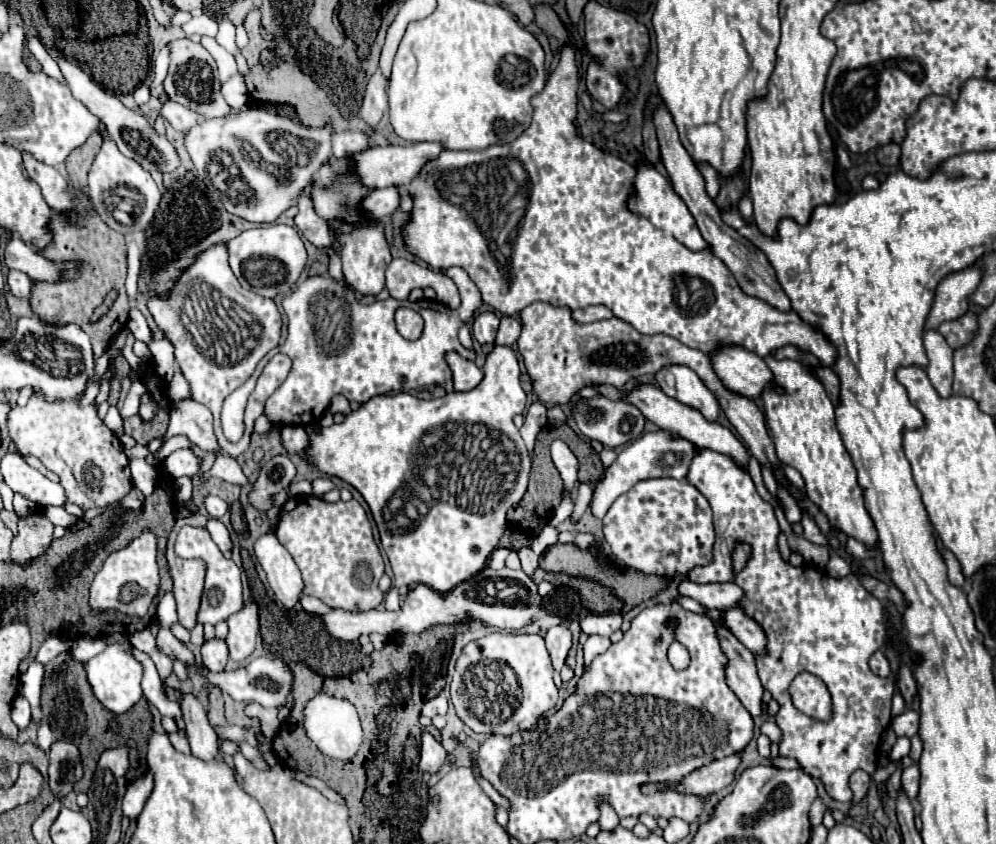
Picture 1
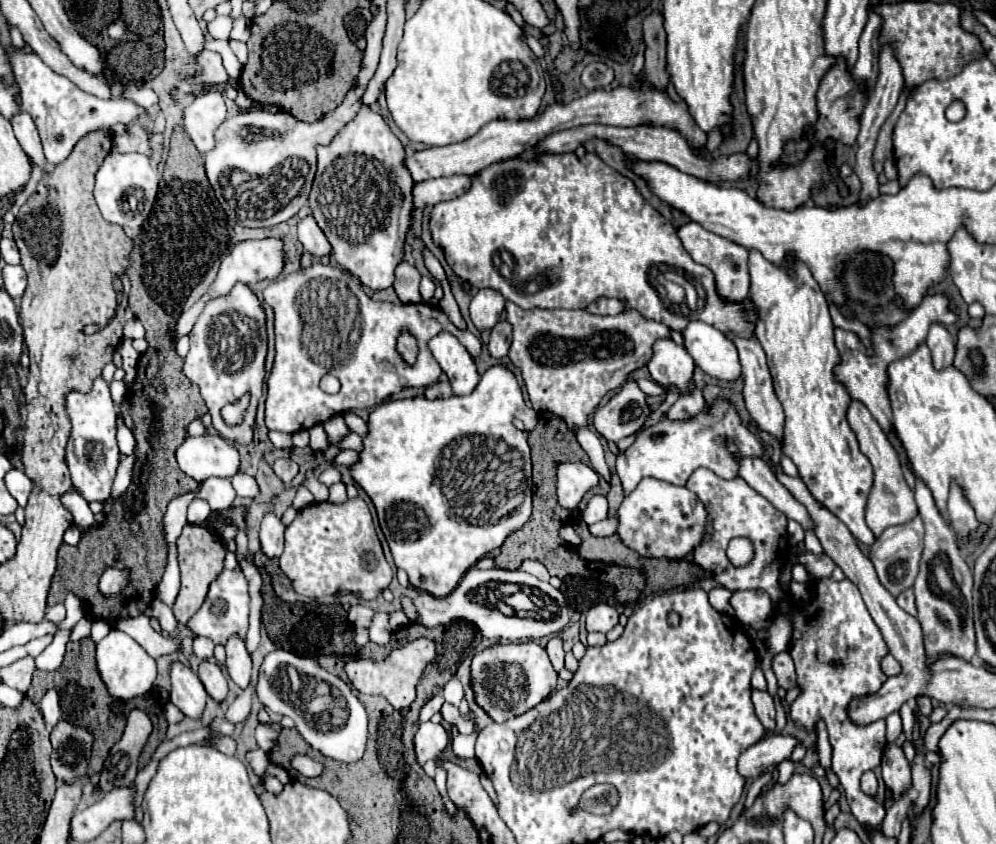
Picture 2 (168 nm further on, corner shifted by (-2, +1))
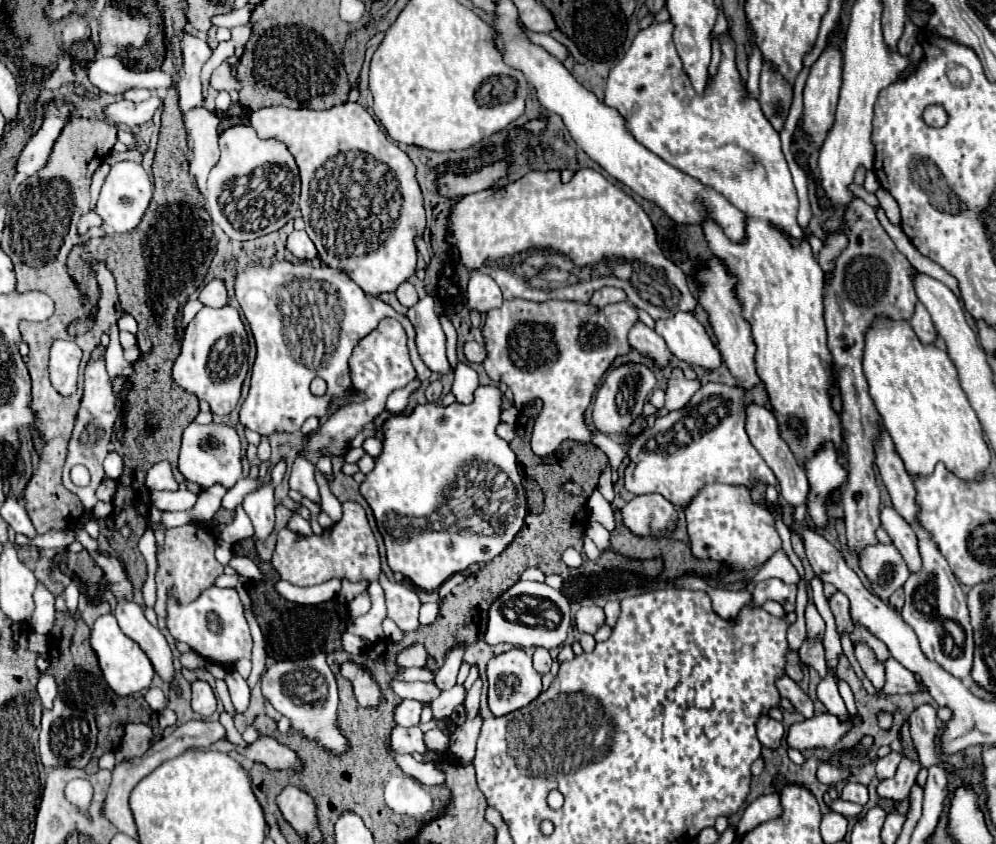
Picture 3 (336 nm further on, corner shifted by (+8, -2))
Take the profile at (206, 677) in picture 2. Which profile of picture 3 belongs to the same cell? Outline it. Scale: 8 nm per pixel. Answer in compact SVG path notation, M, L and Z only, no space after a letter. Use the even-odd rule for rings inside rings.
M193 681L193 697L191 697L191 705L193 711L197 711L201 717L211 717L217 711L217 697L215 691L211 689L209 683L205 681Z

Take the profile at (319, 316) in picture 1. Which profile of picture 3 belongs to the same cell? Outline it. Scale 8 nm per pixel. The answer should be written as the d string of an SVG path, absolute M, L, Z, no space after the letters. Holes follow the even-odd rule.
M289 261L273 263L269 269L249 265L237 275L235 293L257 343L251 387L239 419L247 429L259 435L295 433L309 417L325 417L333 399L355 395L347 361L355 345L385 317L393 317L405 327L417 379L427 381L431 377L431 371L417 353L415 327L411 321L377 297L365 295L361 287L339 269ZM315 377L327 381L327 391L321 397L309 391L309 383Z

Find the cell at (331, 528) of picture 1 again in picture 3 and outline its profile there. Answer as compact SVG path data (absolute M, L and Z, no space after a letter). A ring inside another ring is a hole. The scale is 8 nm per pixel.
M355 501L343 503L341 521L337 521L329 531L323 531L323 535L299 535L291 529L281 529L271 563L281 579L297 587L311 587L329 579L347 579L353 583L363 579L377 581L381 575L377 541L363 507Z

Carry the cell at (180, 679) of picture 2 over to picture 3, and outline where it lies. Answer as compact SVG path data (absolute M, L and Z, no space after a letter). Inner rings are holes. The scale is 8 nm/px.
M131 601L131 603L119 603L115 607L115 617L117 623L121 627L121 631L133 639L149 657L149 661L155 667L155 673L169 685L173 685L177 689L177 693L181 691L181 687L175 683L175 669L173 669L173 655L171 649L167 645L167 639L163 637L163 633L153 627L145 615L143 609Z

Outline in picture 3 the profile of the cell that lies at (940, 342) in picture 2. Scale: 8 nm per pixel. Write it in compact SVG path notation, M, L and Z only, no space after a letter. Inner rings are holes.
M921 303L915 307L915 313L911 317L911 327L913 327L915 335L919 337L919 341L923 341L923 345L933 345L935 343L935 339L937 339L935 325L931 321L931 315L927 313L927 309Z

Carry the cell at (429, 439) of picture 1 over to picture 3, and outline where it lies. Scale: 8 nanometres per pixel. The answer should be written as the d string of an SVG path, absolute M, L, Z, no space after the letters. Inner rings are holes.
M479 385L477 391L475 391L475 399L469 405L463 405L463 403L457 403L457 401L453 405L447 405L447 407L435 405L435 403L425 403L425 405L417 405L409 415L407 413L391 415L383 423L383 449L381 449L381 455L375 459L373 471L367 473L365 481L359 485L359 491L365 497L365 501L369 503L369 507L373 509L379 533L383 535L383 541L385 541L385 547L387 547L387 563L389 563L389 567L393 571L403 573L415 587L419 587L423 591L439 589L439 585L443 581L447 581L451 575L455 575L459 571L465 571L473 563L483 565L483 563L491 561L495 555L499 555L513 541L513 537L517 535L517 531L523 525L523 519L525 519L525 513L527 513L527 503L525 503L523 477L521 477L521 471L519 471L519 465L517 465L517 457L515 457L515 451L509 447L509 443L495 433L497 425L501 423L499 421L501 403L503 403L503 393L499 391L499 387ZM499 507L503 507L503 513L501 513ZM441 523L449 523L449 527L443 529ZM471 523L475 523L473 525L475 529L471 527ZM491 523L493 523L493 527L491 527Z

